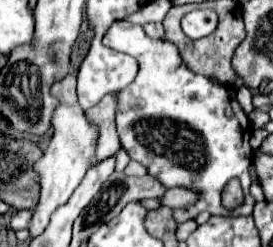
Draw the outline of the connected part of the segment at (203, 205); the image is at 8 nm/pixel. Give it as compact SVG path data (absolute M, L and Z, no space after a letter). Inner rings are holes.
M115 21L107 35L103 37L103 45L111 49L121 49L123 53L129 53L139 63L139 73L127 85L125 89L117 91L117 133L123 139L123 149L129 153L133 161L139 161L143 167L147 167L147 173L155 177L165 189L171 187L187 187L199 193L199 201L193 205L187 205L183 209L173 209L173 217L177 223L185 223L193 219L201 211L209 211L211 215L221 217L239 217L239 215L251 215L255 207L255 199L249 193L251 187L251 125L247 115L243 113L237 97L233 95L233 89L215 85L211 79L193 73L183 63L179 51L173 43L165 39L151 39L143 31L141 25L133 25L127 21ZM239 177L241 187L245 193L245 205L241 205L237 211L227 211L219 203L219 193L227 185L229 179Z

